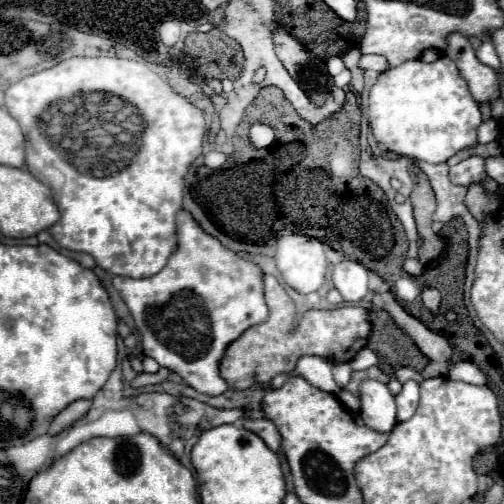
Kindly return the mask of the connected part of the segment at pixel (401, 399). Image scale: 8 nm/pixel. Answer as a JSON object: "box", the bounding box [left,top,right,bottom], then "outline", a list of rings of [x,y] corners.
{"box":[396,381,418,423],"outline":[[[408,381],[402,391],[396,395],[396,423],[404,423],[408,421],[418,407],[418,383],[416,381]]]}

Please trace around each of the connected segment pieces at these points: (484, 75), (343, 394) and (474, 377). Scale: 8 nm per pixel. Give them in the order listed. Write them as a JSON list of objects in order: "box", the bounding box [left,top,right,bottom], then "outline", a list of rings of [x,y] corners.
[{"box":[444,31,500,103],"outline":[[[458,31],[450,33],[446,37],[444,55],[456,63],[460,75],[468,83],[472,97],[478,103],[490,103],[492,99],[500,97],[500,75],[476,59],[470,39],[466,35]]]},{"box":[338,391,360,413],"outline":[[[340,391],[340,393],[338,393],[338,399],[340,399],[352,413],[358,413],[360,401],[358,401],[356,395],[352,395],[352,393],[348,393],[348,391]]]},{"box":[448,361,488,385],"outline":[[[460,361],[460,363],[454,363],[448,371],[448,377],[454,379],[454,381],[464,381],[464,383],[470,383],[470,385],[488,385],[486,383],[486,375],[470,361]]]}]

